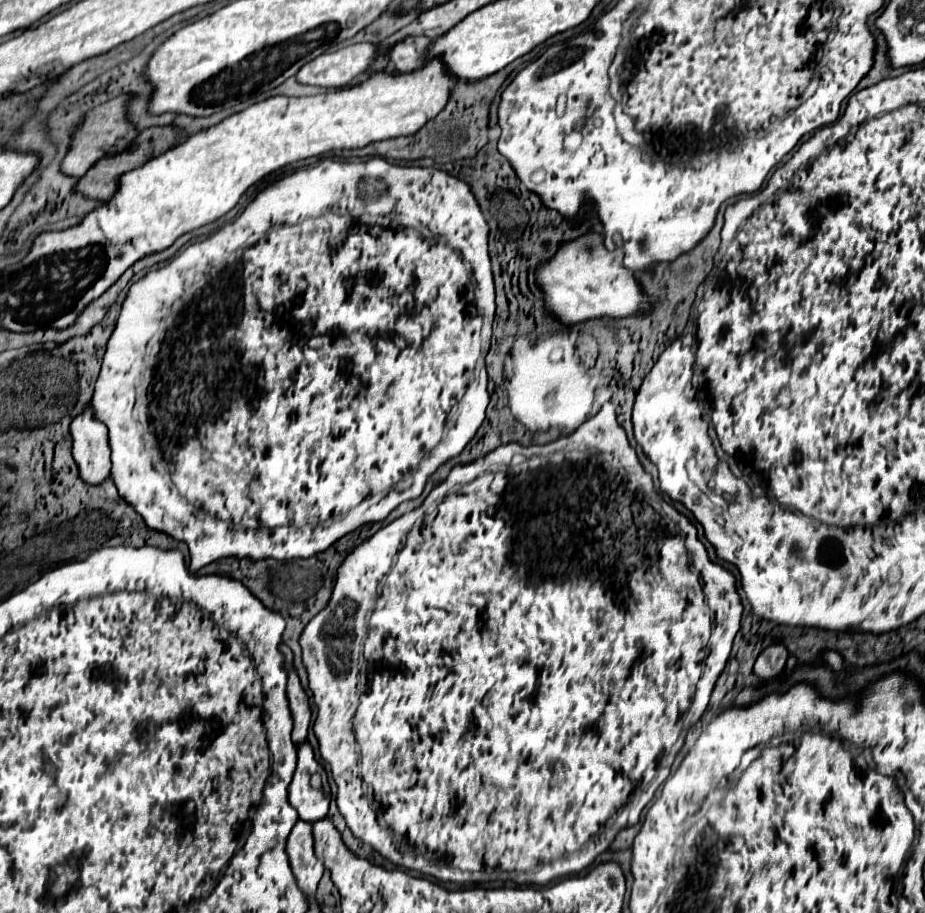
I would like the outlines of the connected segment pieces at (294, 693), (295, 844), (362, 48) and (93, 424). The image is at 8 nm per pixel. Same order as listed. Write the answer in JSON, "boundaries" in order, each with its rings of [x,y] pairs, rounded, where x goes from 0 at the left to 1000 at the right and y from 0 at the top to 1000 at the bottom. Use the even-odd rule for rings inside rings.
{"boundaries":[[[[312,735],[312,746],[310,746],[310,763],[312,763],[312,777],[317,783],[317,814],[325,816],[332,812],[332,798],[336,792],[336,774],[334,766],[323,748],[321,735]]],[[[321,899],[310,919],[310,936],[312,936],[317,958],[325,976],[332,980],[341,978],[345,963],[349,958],[349,945],[347,941],[343,941],[338,932],[338,908],[336,906],[338,904],[330,899]]],[[[386,47],[362,58],[345,60],[330,69],[319,82],[325,93],[343,93],[351,97],[364,97],[375,93],[386,82],[395,80],[408,62],[408,49]]],[[[94,446],[77,463],[79,476],[79,503],[85,512],[85,522],[94,531],[109,531],[120,522],[120,492],[116,485],[116,468],[101,459],[98,446]]]]}

